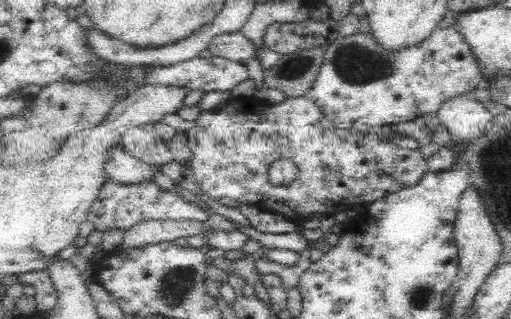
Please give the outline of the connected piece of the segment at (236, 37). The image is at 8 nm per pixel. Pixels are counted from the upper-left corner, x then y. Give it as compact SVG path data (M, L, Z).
M240 31L220 34L210 40L207 54L246 65L251 58L256 57L255 48L250 40L246 39Z

